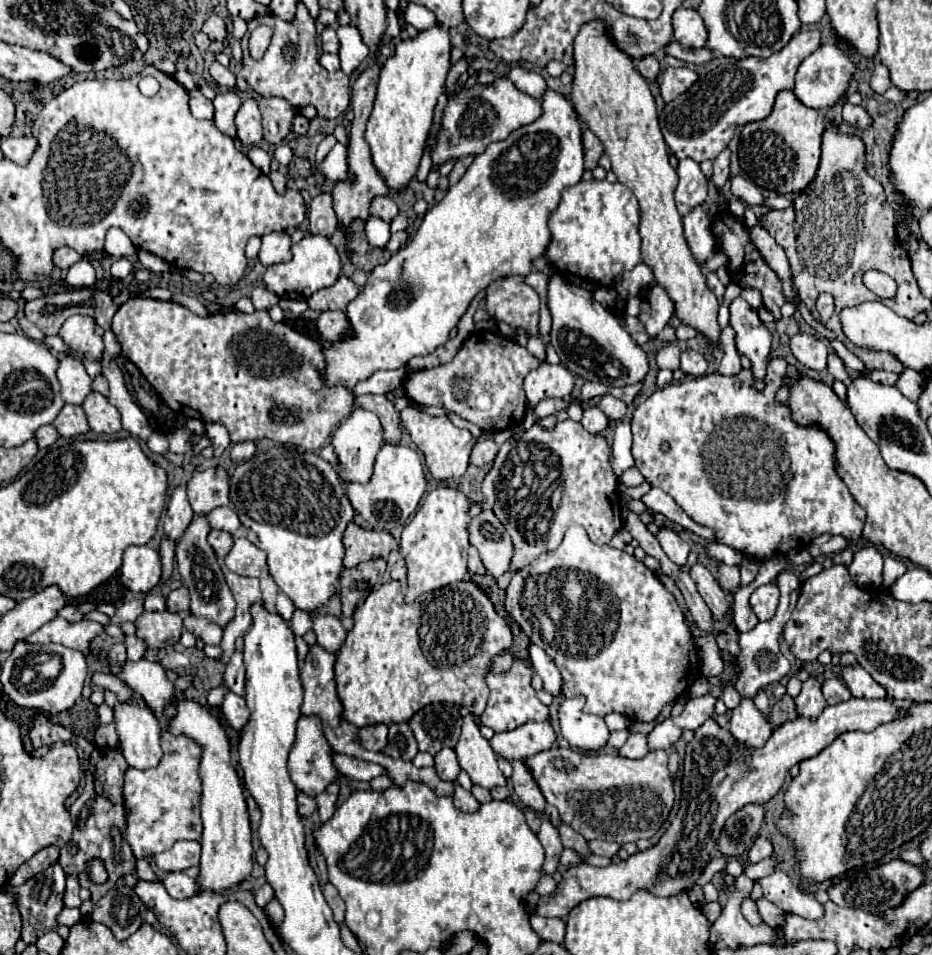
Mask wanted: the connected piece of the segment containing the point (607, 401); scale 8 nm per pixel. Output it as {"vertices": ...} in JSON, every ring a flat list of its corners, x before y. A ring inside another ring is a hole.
{"vertices":[[604,395,604,397,600,399,600,403,598,403,598,409,600,409,608,419,612,419,612,421,620,421,620,419,626,415,626,411,628,411,626,403,620,401,620,399,616,399,616,397,612,397,612,395]]}

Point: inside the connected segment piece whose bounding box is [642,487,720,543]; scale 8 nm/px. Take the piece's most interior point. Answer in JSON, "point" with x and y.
{"point":[658,500]}

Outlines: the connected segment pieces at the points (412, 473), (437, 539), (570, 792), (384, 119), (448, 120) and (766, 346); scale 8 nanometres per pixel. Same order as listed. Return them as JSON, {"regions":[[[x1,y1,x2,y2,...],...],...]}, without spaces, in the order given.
{"regions":[[[384,445,376,455,374,475,370,483,368,485,348,483,346,491,354,511,358,511,376,531,392,531,406,523,406,519,416,511,426,491,426,477,424,477,420,457,414,449,402,445,400,447]],[[438,487,428,493,422,507,416,511,412,521,402,531,400,553,408,565,408,593,406,603,412,603,424,591,436,591,450,583,458,583,466,577,466,555,468,555,468,501,464,493,452,487]],[[552,747,524,759,524,765,536,779,548,805,554,805,560,819,576,829,586,841,614,841,614,843,636,843,638,839,652,839,664,821,668,819,674,805,674,783,668,771,666,751,650,751,644,759,628,759,618,753,588,755,574,749]],[[434,25,430,29,418,31,416,37,402,39,396,45,394,55,390,55,386,59,386,63,384,63,384,67,380,71,374,111,372,111,372,115,368,119,368,125,366,125,366,141,370,145,372,161,374,161,376,169,384,175,386,185,392,191,400,191,414,177,414,173,418,169,420,157,424,153,424,143,426,143,430,127,432,127,434,107,436,107,438,95,444,89,448,69,450,69,450,37,440,25]],[[506,77,496,79,488,85,476,83,468,89,456,91,448,99,448,105,442,117,442,127,436,133,436,145,430,151,432,169,436,171,440,165,448,161,458,161,464,155,478,157,486,151,490,143,504,141,514,129,536,121,540,115,542,115,540,101,518,91,516,85]],[[742,297,732,301,732,305,730,305,730,325,736,331,738,353,744,353,752,363,750,365,750,369,754,373,752,387,762,391,766,363,770,357,772,333,766,329,766,325,758,319,758,313]]]}

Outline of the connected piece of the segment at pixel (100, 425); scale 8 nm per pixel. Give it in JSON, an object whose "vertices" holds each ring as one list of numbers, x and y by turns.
{"vertices":[[92,391,92,395,86,397,82,407,86,411,86,417,88,417,92,431,112,435,112,433,118,433,122,429,118,409,98,391]]}

